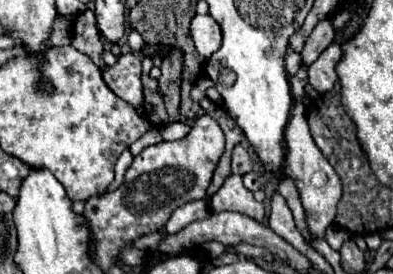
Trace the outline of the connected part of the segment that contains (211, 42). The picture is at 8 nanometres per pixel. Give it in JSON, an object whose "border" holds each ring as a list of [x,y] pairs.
{"border":[[[195,16],[191,20],[191,38],[201,56],[211,58],[221,46],[221,28],[211,16]]]}

